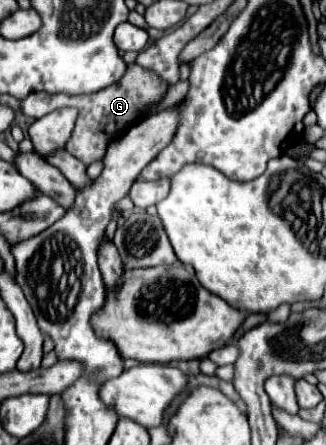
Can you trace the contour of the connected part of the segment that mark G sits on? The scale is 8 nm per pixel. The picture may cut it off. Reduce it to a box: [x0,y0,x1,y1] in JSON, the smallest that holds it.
[19,63,167,165]

